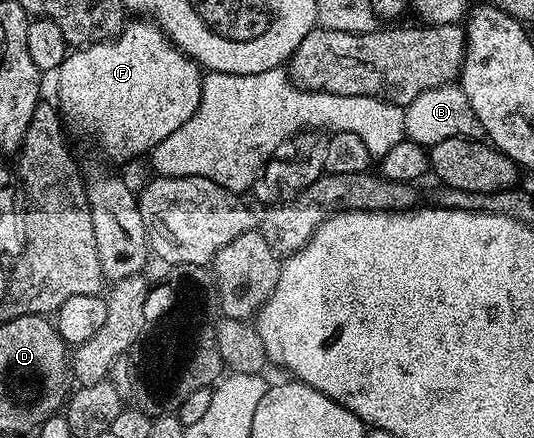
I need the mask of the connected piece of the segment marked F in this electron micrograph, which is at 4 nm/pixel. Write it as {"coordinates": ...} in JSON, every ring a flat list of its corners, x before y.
{"coordinates":[[135,18,135,21,124,23,119,35,114,36,112,40,102,40,99,44,89,44,85,48,75,48,68,51,65,62,61,62,57,79,59,79,59,100,57,99,57,107,64,121,71,122,76,120,85,131,91,136,99,139,101,147,107,151,107,156,111,160,131,160,134,156,146,157,152,148,158,146,161,142,165,142,165,138,169,138,169,134,173,134,173,130,178,130,180,126,185,126,185,122,189,122,189,118,193,118,193,114,197,110,197,106,201,102,201,90,203,89,204,73,194,60,188,58,165,33,163,33,159,25,147,18]]}

